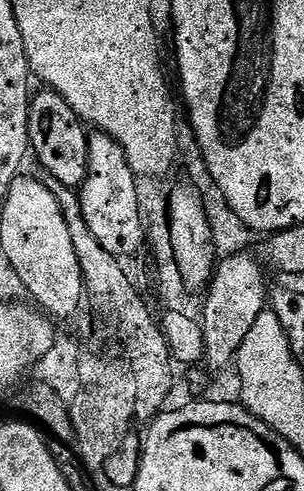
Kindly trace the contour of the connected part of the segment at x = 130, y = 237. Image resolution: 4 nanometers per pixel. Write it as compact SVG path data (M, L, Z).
M99 132L89 137L88 175L78 191L82 216L86 216L86 225L90 227L90 232L94 232L98 244L121 260L128 260L131 254L146 246L146 229L138 210L137 179L118 140Z

